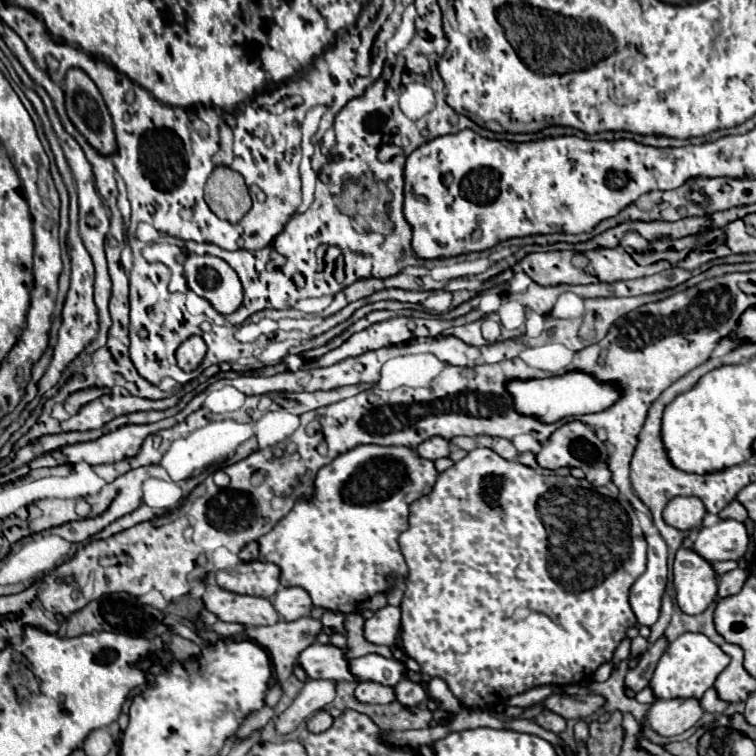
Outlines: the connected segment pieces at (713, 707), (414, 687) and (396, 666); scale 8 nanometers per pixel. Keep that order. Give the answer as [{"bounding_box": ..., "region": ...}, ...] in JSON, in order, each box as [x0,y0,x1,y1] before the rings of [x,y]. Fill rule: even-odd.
[{"bounding_box":[700,689,726,713],"region":[[[708,689],[700,699],[700,707],[704,709],[704,713],[722,713],[726,709],[726,703],[718,701],[718,695],[714,693],[714,689]]]},{"bounding_box":[394,679,426,707],"region":[[[402,679],[396,687],[394,687],[396,699],[404,705],[404,707],[416,707],[426,699],[426,691],[422,685],[412,683],[410,679]]]},{"bounding_box":[348,655,404,687],"region":[[[382,655],[350,659],[348,669],[358,681],[374,681],[388,687],[394,687],[404,677],[404,663],[398,659],[386,659]]]}]

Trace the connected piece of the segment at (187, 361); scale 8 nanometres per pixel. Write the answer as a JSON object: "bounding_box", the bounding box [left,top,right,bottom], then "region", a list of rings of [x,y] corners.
{"bounding_box":[176,335,206,371],"region":[[[194,335],[194,337],[188,337],[178,349],[176,349],[176,361],[178,361],[178,367],[184,369],[184,371],[194,371],[202,359],[206,355],[206,343],[202,337]]]}

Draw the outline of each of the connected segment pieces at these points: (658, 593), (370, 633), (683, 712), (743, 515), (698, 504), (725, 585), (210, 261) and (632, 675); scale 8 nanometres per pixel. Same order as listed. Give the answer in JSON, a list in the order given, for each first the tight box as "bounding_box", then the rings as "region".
[{"bounding_box":[630,533,668,627],"region":[[[660,533],[648,535],[648,563],[646,571],[630,587],[630,605],[638,625],[652,627],[660,615],[660,601],[668,581],[668,549]]]},{"bounding_box":[364,605,400,645],"region":[[[386,605],[364,623],[364,637],[374,645],[394,645],[400,629],[400,609]]]},{"bounding_box":[642,701,702,737],"region":[[[654,701],[644,721],[642,729],[652,729],[664,737],[680,735],[702,717],[702,709],[698,709],[698,701]]]},{"bounding_box":[718,501,748,523],"region":[[[732,501],[732,503],[728,503],[728,505],[718,513],[718,517],[720,517],[720,519],[734,519],[734,521],[744,523],[744,521],[748,519],[748,513],[746,513],[746,509],[744,509],[738,501]]]},{"bounding_box":[662,497,706,531],"region":[[[674,497],[668,501],[662,517],[670,527],[678,531],[690,531],[702,525],[704,513],[706,509],[698,497]]]},{"bounding_box":[718,567,748,597],"region":[[[738,567],[738,569],[734,569],[734,571],[724,573],[724,575],[720,577],[720,581],[718,581],[718,597],[736,595],[736,593],[742,589],[746,577],[748,577],[748,569],[744,569],[744,567]]]},{"bounding_box":[184,255,242,313],"region":[[[188,255],[184,263],[188,287],[208,299],[212,307],[222,313],[234,313],[242,303],[242,285],[236,271],[220,257],[214,255]]]},{"bounding_box":[624,637,668,693],"region":[[[660,637],[656,643],[652,643],[652,647],[648,647],[648,651],[642,655],[638,665],[628,671],[628,675],[624,679],[626,687],[630,687],[634,693],[642,691],[648,685],[650,673],[654,673],[654,665],[658,663],[658,657],[664,653],[666,647],[668,647],[666,637]]]}]

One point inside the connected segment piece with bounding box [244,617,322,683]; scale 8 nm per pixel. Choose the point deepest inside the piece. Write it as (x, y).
(283, 641)

